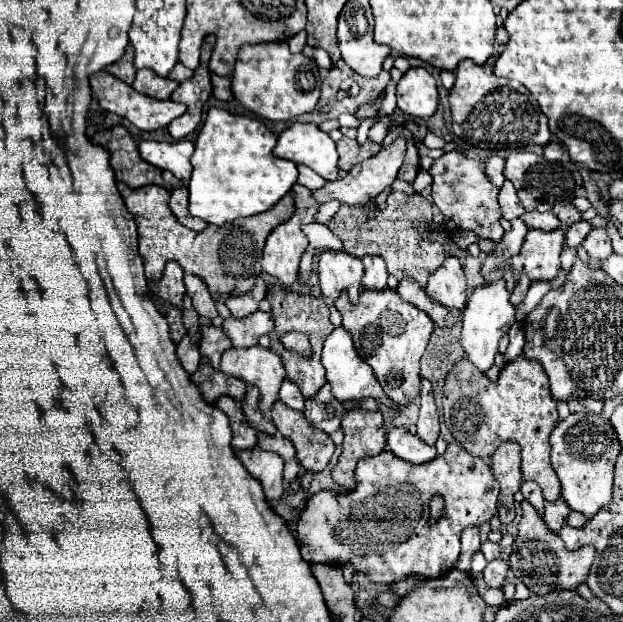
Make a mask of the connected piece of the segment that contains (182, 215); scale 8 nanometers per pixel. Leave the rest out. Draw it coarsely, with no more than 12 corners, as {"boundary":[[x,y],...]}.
{"boundary":[[173,188],[169,206],[183,226],[207,228],[187,212],[187,188]]}

